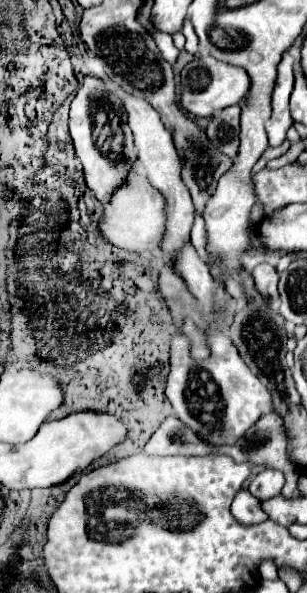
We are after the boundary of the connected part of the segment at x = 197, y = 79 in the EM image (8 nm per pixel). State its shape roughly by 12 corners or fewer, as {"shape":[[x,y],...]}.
{"shape":[[195,57],[181,71],[181,107],[195,117],[237,105],[243,69]]}

